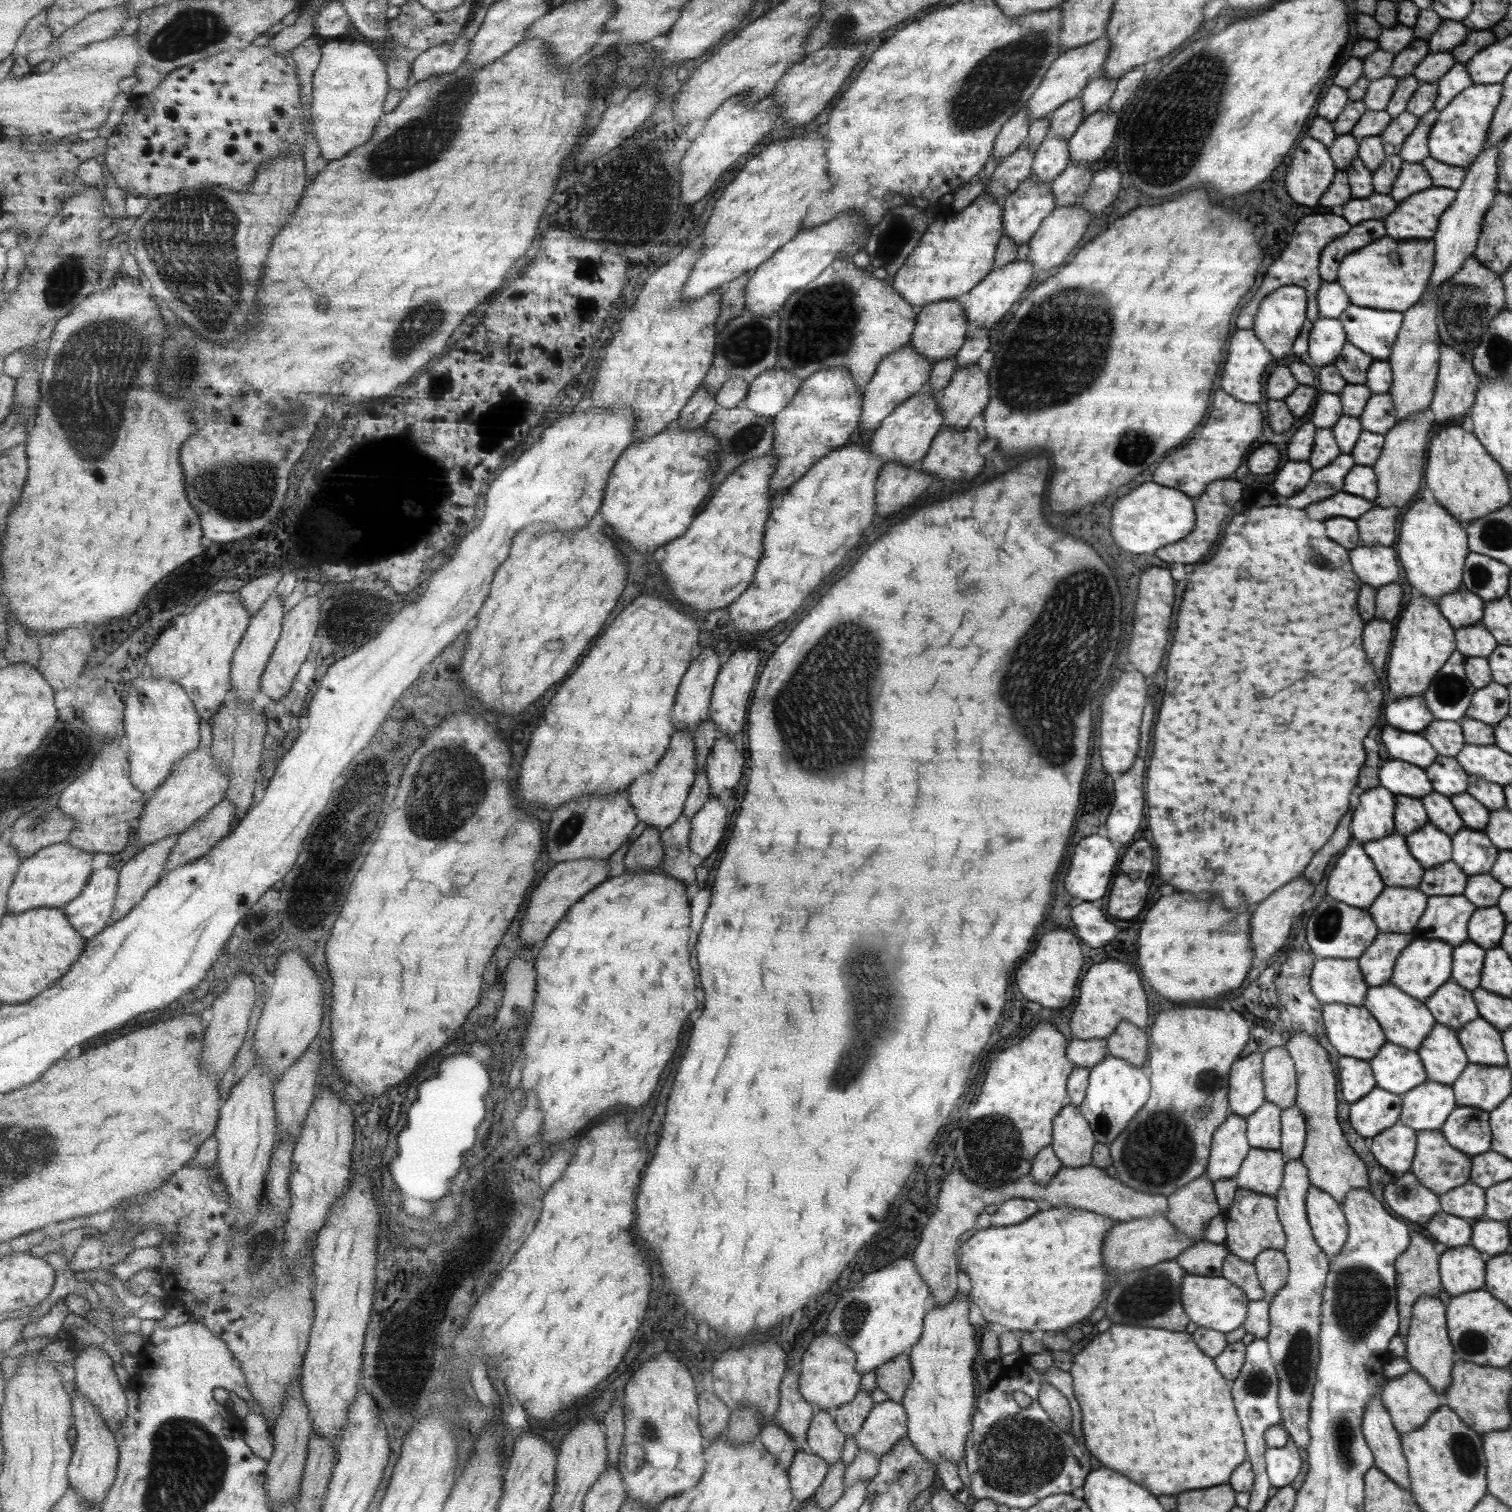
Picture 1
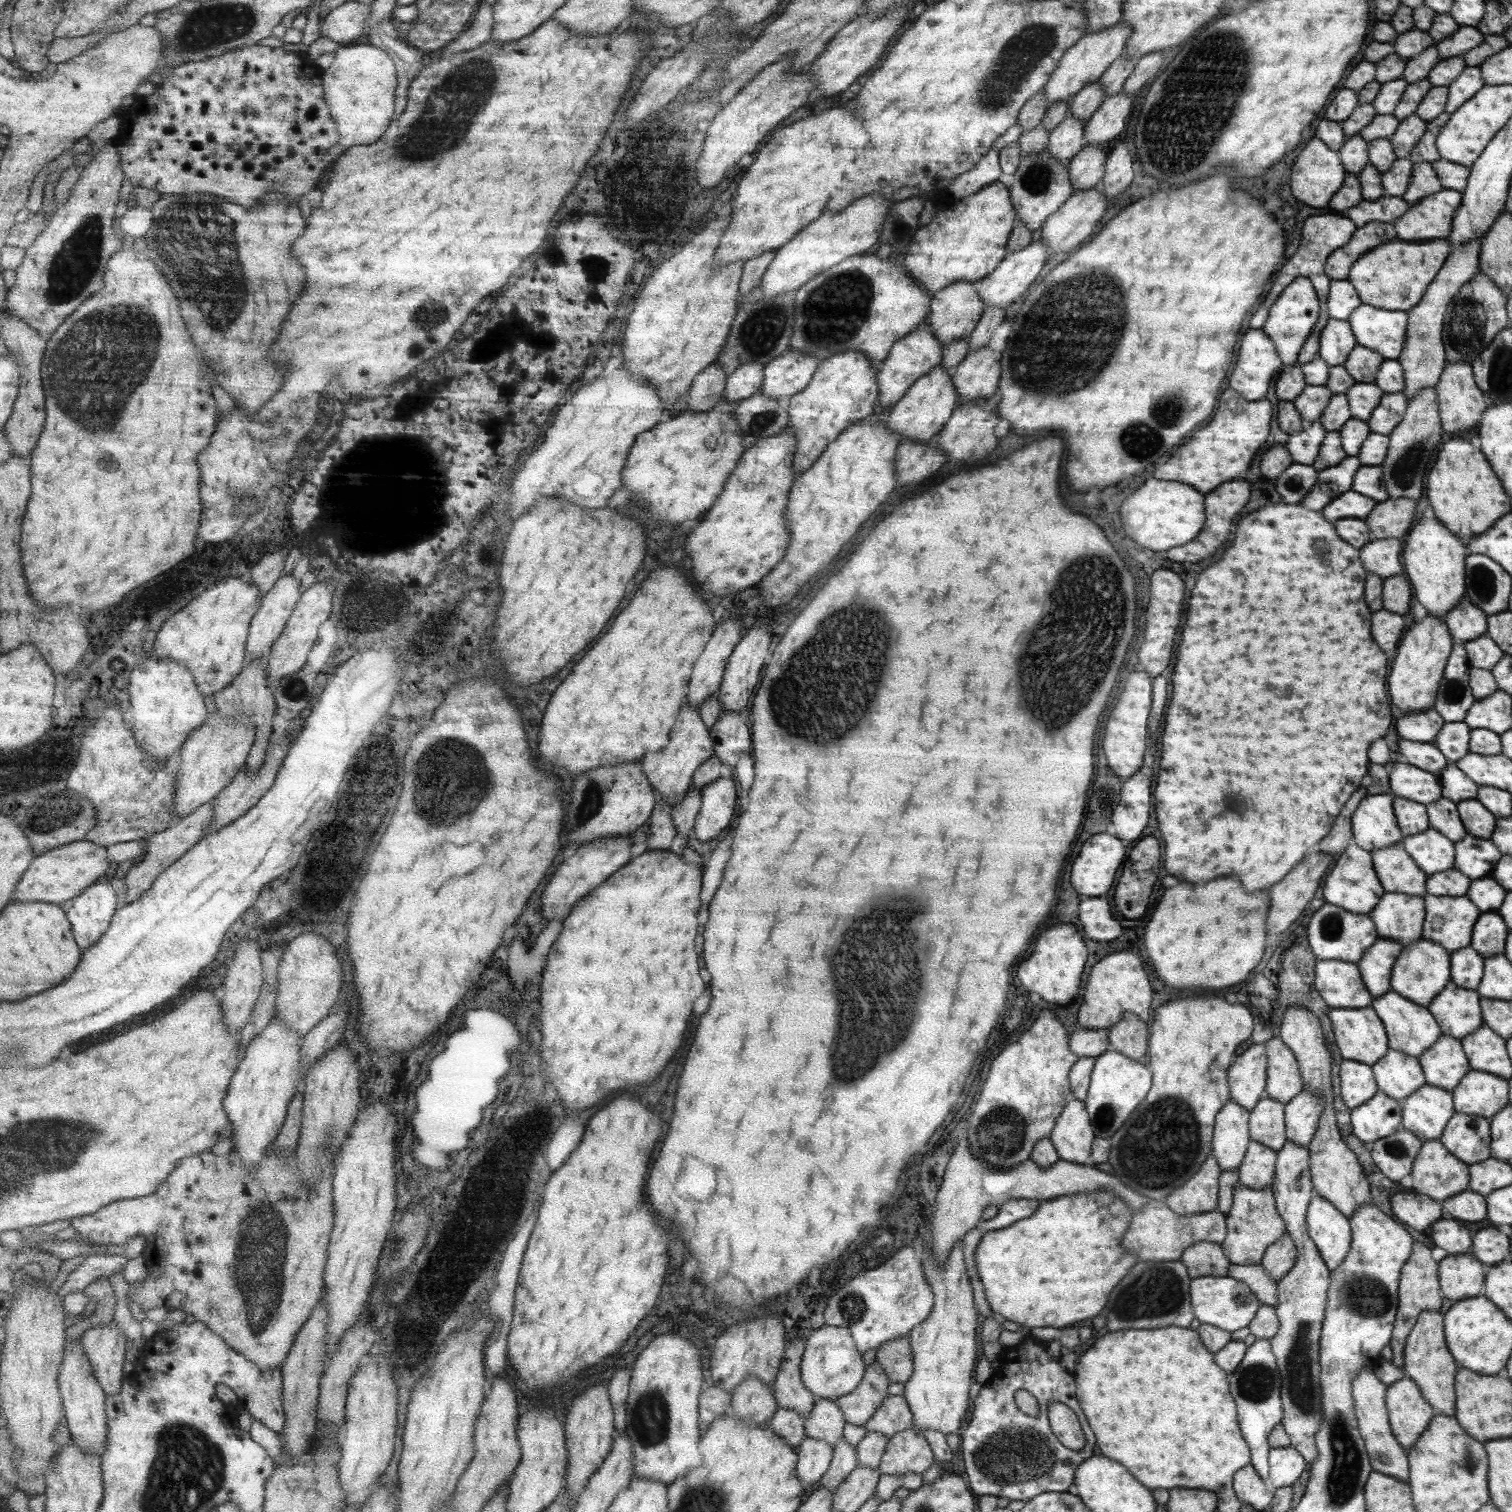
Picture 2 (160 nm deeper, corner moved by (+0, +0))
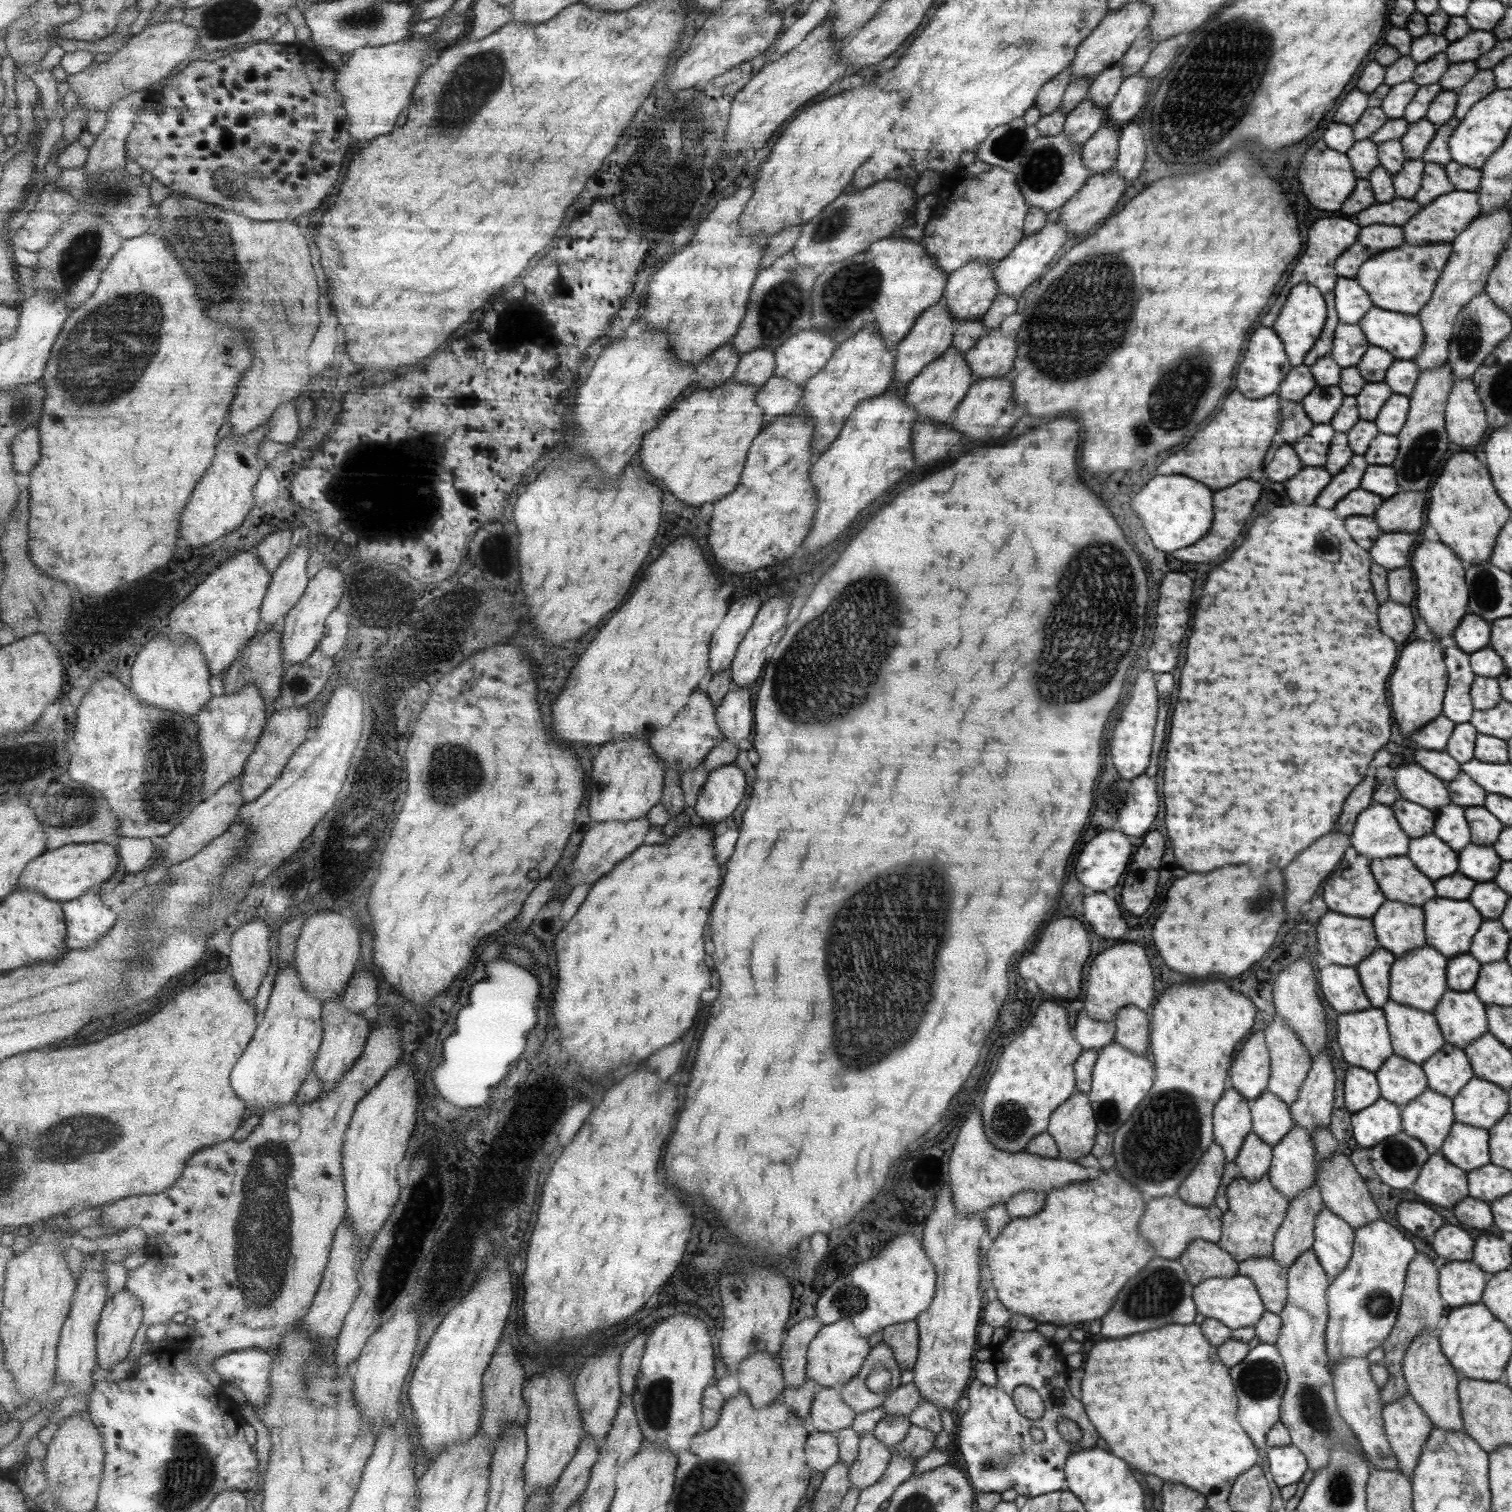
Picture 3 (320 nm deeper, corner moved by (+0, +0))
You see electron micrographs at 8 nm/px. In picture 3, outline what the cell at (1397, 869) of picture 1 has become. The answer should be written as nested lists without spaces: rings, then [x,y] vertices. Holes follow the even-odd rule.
[[[1407,855],[1381,859],[1376,858],[1375,860],[1370,860],[1370,862],[1369,867],[1373,878],[1376,879],[1386,900],[1409,902],[1409,904],[1423,908],[1425,902],[1437,897],[1435,886],[1433,886],[1435,882],[1420,871],[1415,870],[1416,866]]]

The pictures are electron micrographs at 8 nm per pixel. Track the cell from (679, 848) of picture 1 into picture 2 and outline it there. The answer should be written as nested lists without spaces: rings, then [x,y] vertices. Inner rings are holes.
[[[689,787],[688,792],[684,794],[683,800],[671,807],[671,818],[677,834],[682,839],[683,847],[687,847],[687,837],[691,836],[694,818],[700,809],[700,789]]]

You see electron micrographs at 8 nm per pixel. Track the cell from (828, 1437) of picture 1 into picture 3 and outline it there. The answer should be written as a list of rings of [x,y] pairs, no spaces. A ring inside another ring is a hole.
[[[821,1388],[810,1402],[813,1430],[834,1434],[849,1428],[856,1418],[856,1411],[841,1398],[837,1388]]]

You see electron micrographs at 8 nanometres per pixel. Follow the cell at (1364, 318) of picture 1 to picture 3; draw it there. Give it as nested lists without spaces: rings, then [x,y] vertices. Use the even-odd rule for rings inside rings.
[[[1373,305],[1357,324],[1370,345],[1385,349],[1395,361],[1411,361],[1424,345],[1424,329],[1420,319],[1413,314],[1399,314],[1397,311],[1381,310]]]

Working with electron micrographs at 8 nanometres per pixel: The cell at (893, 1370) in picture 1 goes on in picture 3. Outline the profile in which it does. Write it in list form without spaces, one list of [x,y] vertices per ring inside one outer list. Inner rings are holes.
[[[914,1320],[886,1326],[882,1341],[893,1351],[902,1371],[912,1370],[919,1356],[919,1330]]]

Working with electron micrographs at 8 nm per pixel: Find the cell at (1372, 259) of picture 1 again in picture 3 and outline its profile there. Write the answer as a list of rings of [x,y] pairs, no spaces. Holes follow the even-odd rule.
[[[1450,243],[1435,246],[1399,246],[1385,250],[1375,258],[1361,264],[1355,282],[1369,295],[1371,302],[1381,310],[1397,311],[1399,314],[1416,315],[1428,304],[1441,270],[1452,254]]]

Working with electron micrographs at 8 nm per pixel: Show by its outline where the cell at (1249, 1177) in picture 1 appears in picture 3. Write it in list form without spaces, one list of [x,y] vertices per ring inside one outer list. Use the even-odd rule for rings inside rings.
[[[1249,1134],[1232,1161],[1238,1175],[1245,1181],[1259,1181],[1259,1178],[1266,1176],[1272,1166],[1272,1148],[1259,1136]]]

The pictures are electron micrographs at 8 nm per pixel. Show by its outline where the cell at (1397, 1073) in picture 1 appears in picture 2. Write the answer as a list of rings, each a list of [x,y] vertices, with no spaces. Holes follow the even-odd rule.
[[[1388,1049],[1386,1055],[1372,1066],[1379,1090],[1389,1098],[1401,1101],[1427,1084],[1418,1057]]]

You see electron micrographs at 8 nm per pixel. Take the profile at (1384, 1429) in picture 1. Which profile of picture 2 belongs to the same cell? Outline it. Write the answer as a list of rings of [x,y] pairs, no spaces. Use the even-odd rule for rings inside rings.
[[[1361,1369],[1356,1375],[1351,1385],[1352,1398],[1354,1399],[1353,1407],[1361,1438],[1364,1439],[1364,1446],[1367,1448],[1368,1458],[1371,1460],[1372,1470],[1407,1483],[1408,1455],[1392,1434],[1392,1429],[1388,1422],[1385,1401],[1387,1387],[1369,1369]]]

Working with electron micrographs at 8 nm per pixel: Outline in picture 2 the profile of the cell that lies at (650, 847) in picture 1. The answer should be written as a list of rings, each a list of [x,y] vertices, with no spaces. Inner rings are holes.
[[[663,799],[656,801],[649,817],[650,834],[646,839],[648,850],[669,850],[671,838],[676,835],[675,825],[671,818],[671,807]]]

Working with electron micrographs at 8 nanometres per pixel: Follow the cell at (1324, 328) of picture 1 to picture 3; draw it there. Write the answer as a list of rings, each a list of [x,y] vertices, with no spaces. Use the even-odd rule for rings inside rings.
[[[1338,324],[1329,356],[1341,368],[1355,367],[1370,345],[1359,325]]]

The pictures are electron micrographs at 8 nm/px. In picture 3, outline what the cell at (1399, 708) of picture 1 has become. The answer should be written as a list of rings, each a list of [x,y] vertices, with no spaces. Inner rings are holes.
[[[1441,714],[1409,736],[1411,745],[1425,750],[1443,751],[1447,748],[1449,737],[1456,725]]]

